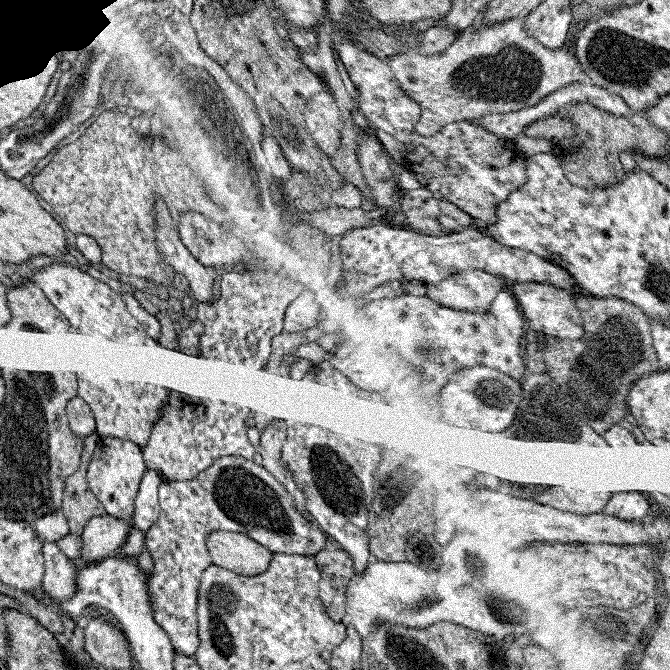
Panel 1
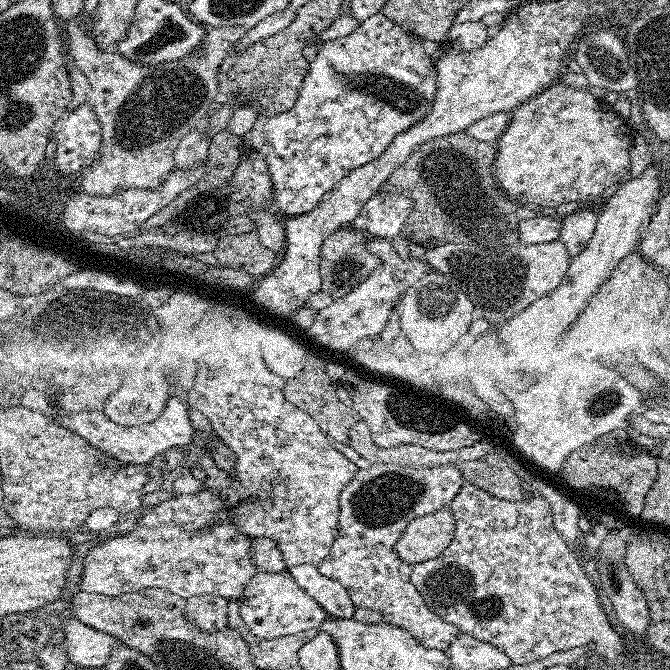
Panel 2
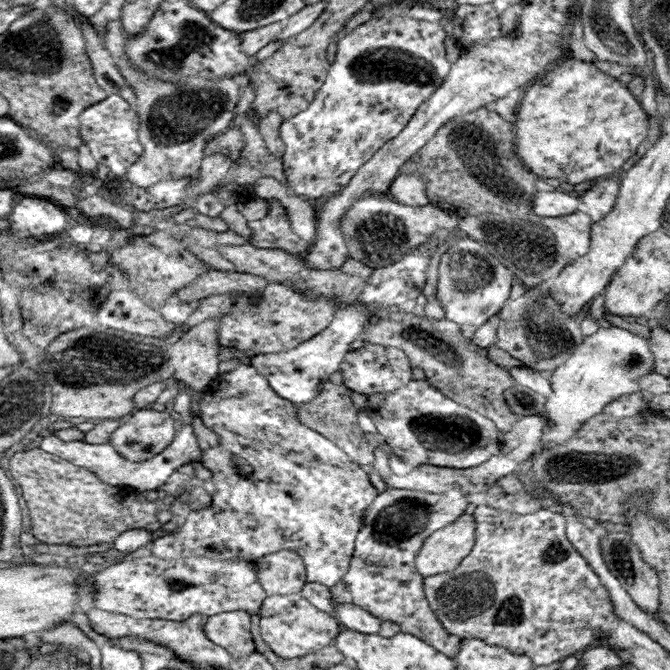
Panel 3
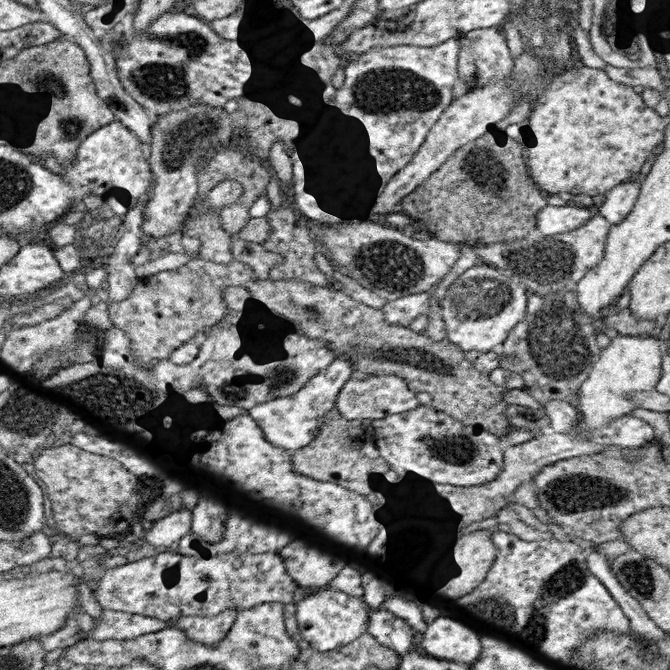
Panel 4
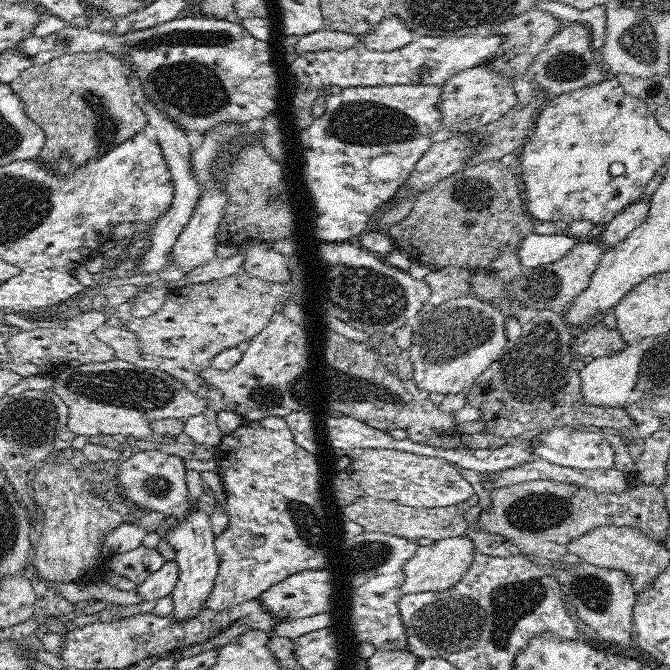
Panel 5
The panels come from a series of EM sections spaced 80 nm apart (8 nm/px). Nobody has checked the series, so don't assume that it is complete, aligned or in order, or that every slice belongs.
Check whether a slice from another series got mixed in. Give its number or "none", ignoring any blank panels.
none

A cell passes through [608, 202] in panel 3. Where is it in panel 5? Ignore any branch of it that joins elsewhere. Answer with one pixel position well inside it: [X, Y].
[630, 217]

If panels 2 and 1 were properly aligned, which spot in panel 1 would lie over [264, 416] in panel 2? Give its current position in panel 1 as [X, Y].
[247, 333]

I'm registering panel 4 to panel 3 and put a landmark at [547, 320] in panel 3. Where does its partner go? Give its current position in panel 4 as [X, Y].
[563, 337]

